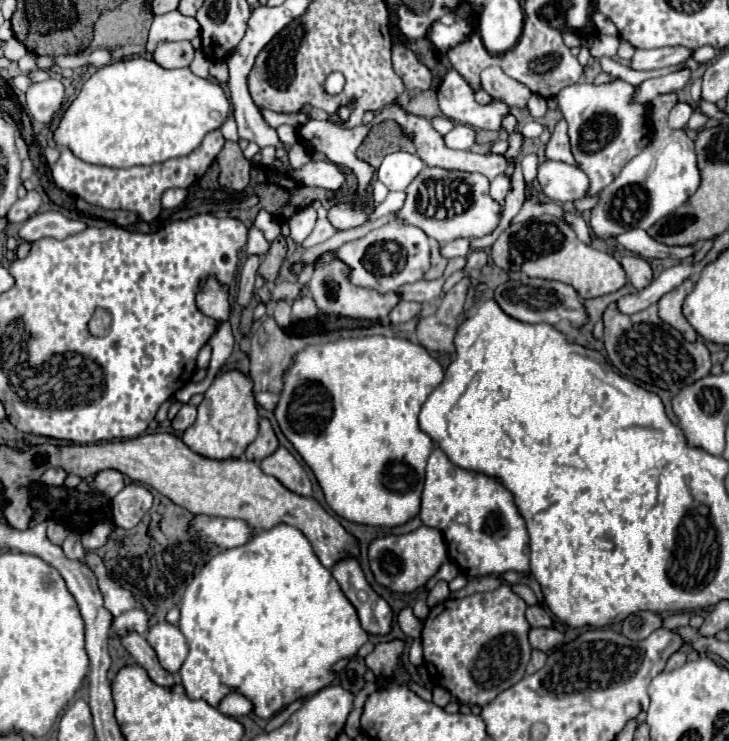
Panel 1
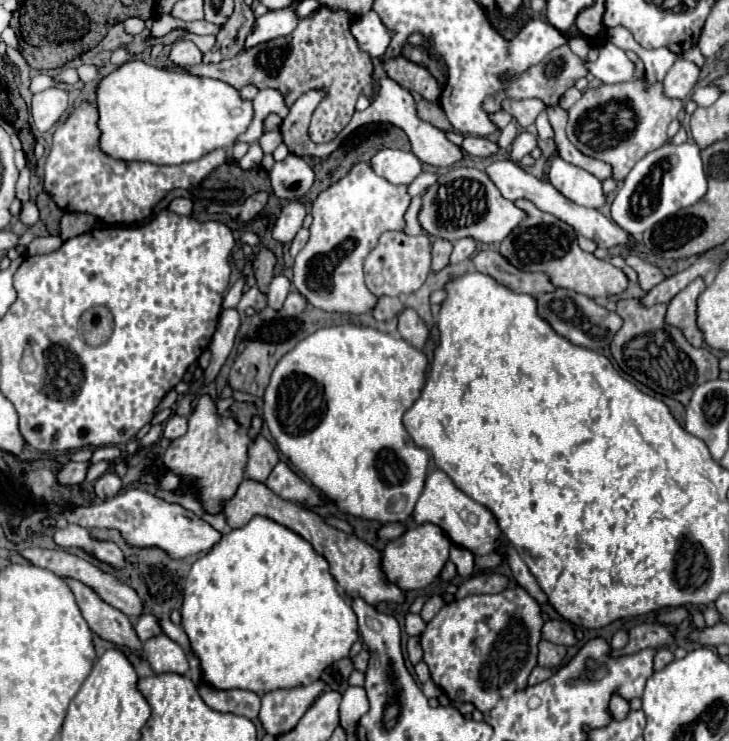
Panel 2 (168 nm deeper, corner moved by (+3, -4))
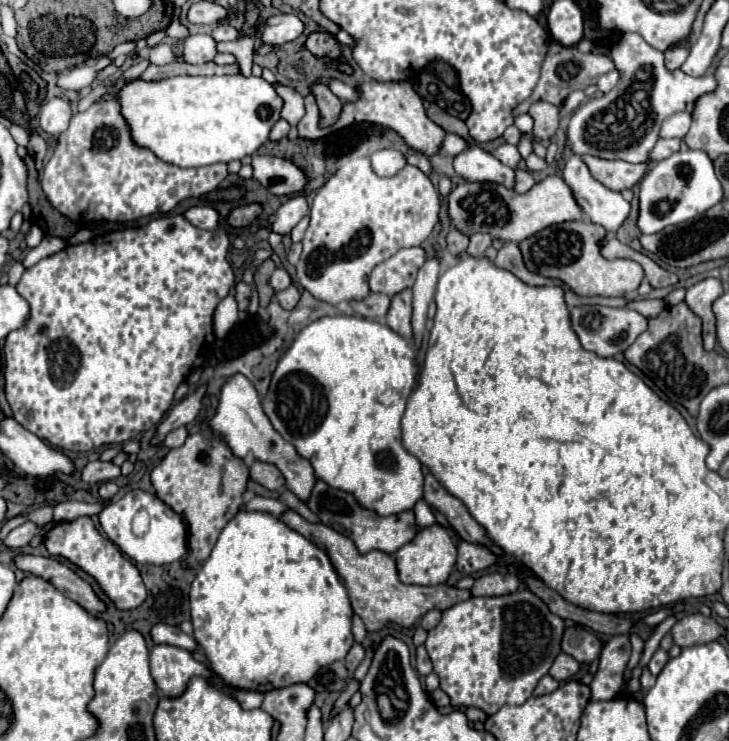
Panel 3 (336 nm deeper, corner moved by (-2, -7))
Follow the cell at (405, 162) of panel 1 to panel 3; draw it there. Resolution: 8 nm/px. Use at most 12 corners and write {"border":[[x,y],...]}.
{"border":[[396,149],[372,155],[372,169],[380,177],[392,177],[406,165]]}

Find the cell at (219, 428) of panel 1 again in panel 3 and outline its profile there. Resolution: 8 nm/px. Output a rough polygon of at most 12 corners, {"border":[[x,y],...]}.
{"border":[[194,433],[150,473],[188,525],[184,569],[240,511],[246,463]]}

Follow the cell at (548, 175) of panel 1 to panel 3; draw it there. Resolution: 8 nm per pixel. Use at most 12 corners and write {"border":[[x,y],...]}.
{"border":[[570,155],[562,177],[592,223],[618,231],[630,203]]}

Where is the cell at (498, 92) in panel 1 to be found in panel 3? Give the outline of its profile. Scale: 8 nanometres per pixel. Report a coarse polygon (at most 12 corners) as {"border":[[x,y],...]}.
{"border":[[546,101],[528,111],[534,137],[550,141],[560,125],[558,107]]}

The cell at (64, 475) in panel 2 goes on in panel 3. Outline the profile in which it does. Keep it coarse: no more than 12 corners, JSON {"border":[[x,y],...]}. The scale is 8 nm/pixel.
{"border":[[90,461],[82,469],[86,483],[112,481],[120,467],[104,461]]}

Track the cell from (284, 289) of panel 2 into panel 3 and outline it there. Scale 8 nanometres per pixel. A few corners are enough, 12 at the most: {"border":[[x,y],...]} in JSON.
{"border":[[276,269],[270,277],[274,291],[288,287],[290,275],[286,269]]}

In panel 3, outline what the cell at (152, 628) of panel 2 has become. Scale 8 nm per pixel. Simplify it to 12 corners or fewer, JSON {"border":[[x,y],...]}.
{"border":[[154,625],[154,643],[198,651],[190,635],[178,627]]}

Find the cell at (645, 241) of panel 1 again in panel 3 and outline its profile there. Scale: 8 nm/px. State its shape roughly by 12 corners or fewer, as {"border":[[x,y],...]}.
{"border":[[480,145],[454,157],[466,181],[514,187],[514,169]]}

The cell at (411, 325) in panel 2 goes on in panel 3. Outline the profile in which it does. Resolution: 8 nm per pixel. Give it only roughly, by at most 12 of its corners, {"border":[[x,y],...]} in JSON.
{"border":[[412,291],[390,301],[386,323],[404,339],[412,337]]}

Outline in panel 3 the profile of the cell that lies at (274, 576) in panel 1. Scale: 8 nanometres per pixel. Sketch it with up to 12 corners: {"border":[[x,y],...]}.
{"border":[[238,511],[190,587],[236,689],[306,683],[354,643],[328,555]]}

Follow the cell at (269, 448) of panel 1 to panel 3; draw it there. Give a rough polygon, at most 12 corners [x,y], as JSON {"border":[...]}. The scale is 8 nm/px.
{"border":[[254,461],[250,479],[272,491],[286,485],[276,467]]}

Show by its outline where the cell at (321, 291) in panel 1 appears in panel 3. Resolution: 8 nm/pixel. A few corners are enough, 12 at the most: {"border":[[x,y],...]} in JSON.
{"border":[[344,163],[314,195],[298,283],[330,305],[420,247],[440,213],[428,175]]}

